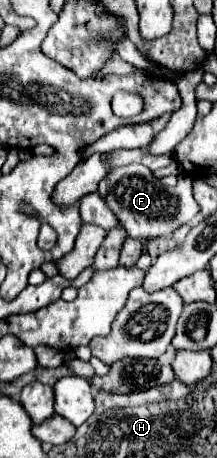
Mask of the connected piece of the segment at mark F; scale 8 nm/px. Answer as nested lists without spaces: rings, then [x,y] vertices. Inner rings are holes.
[[[138,163],[110,169],[108,177],[100,181],[98,193],[120,221],[120,227],[124,227],[130,237],[138,237],[138,239],[152,239],[164,233],[174,233],[178,227],[188,223],[200,211],[196,199],[192,197],[190,175],[180,175],[176,187],[166,187],[160,183],[160,179],[152,175],[148,167]]]

